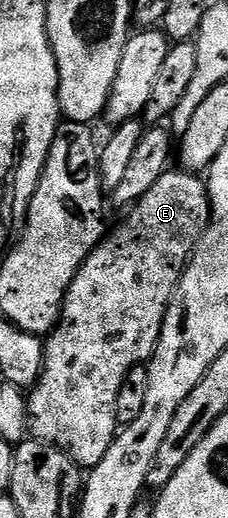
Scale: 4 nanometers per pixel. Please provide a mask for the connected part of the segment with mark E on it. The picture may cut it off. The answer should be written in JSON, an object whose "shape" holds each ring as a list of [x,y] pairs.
{"shape":[[[170,168],[142,196],[140,201],[135,203],[127,211],[128,219],[124,226],[116,230],[116,235],[105,237],[104,241],[89,254],[87,260],[80,265],[80,270],[76,274],[76,279],[70,284],[70,288],[64,297],[64,307],[60,313],[60,322],[51,334],[47,335],[44,342],[44,368],[40,373],[40,379],[36,385],[31,387],[28,399],[28,425],[33,439],[41,442],[50,442],[60,450],[65,450],[67,454],[76,461],[77,466],[81,468],[91,468],[106,456],[106,448],[115,440],[118,433],[118,423],[116,421],[116,409],[118,408],[118,392],[122,388],[122,380],[136,366],[147,363],[152,355],[156,353],[156,345],[162,332],[164,317],[168,314],[168,308],[172,305],[176,291],[180,289],[180,277],[188,266],[188,260],[192,257],[195,249],[200,244],[200,238],[204,234],[210,221],[210,203],[208,201],[208,183],[199,173],[189,172],[183,168]]]}

